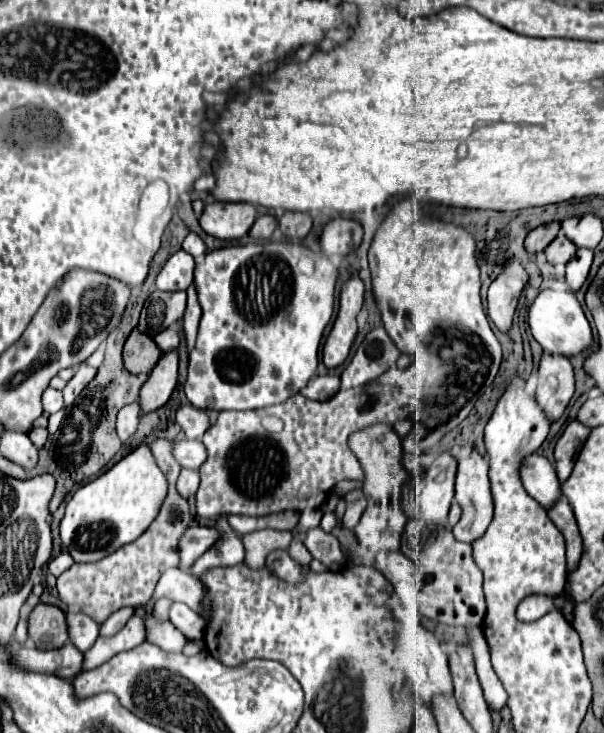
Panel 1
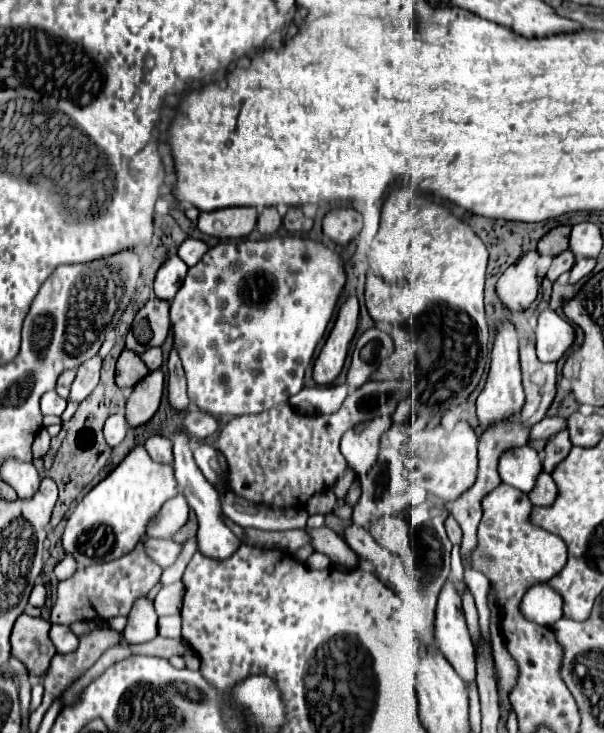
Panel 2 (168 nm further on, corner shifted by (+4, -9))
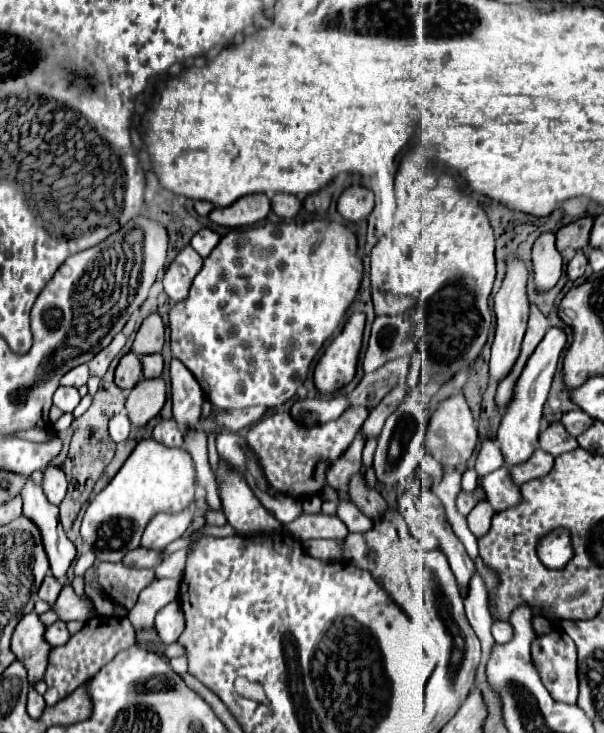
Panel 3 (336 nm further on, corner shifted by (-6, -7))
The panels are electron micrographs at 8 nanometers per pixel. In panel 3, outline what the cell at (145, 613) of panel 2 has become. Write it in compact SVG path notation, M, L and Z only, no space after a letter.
M156 578L150 586L140 592L136 606L128 612L128 620L136 630L154 628L154 618L160 608L164 608L178 592L178 580Z

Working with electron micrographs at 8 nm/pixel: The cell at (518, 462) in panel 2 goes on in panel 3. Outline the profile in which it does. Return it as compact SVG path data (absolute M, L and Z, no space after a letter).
M564 326L548 328L544 340L538 344L534 354L530 356L530 360L528 360L528 364L524 368L524 374L518 380L516 396L510 402L510 406L506 408L506 414L502 416L502 422L500 422L500 428L498 428L498 442L500 442L500 450L502 450L502 456L504 456L504 462L506 462L508 468L524 464L536 452L536 442L540 438L542 406L546 402L550 384L552 384L552 376L556 372L558 358L564 352L566 344L568 344L568 336L566 336Z

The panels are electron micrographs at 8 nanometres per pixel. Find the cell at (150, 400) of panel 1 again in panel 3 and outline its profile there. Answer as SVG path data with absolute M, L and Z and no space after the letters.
M162 378L140 380L126 400L126 410L132 426L144 426L152 420L166 402L166 384Z

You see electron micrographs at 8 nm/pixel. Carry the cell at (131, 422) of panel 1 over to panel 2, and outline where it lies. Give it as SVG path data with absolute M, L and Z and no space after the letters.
M114 414L106 420L104 424L104 440L108 446L118 446L124 436L126 436L126 430L128 430L128 424L126 424L126 418L124 414Z

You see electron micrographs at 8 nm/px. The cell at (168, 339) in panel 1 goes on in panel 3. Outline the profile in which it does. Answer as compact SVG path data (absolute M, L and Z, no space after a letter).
M148 354L142 358L142 368L144 368L144 378L158 378L164 368L162 354Z

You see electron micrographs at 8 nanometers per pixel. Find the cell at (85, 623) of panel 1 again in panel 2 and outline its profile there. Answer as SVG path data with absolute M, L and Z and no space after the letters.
M52 626L50 640L56 646L56 652L60 652L60 654L74 652L78 648L78 636L74 636L68 626Z

